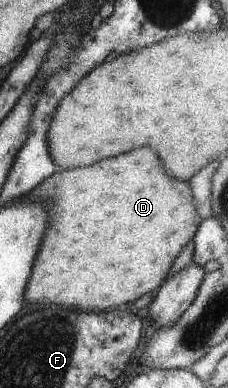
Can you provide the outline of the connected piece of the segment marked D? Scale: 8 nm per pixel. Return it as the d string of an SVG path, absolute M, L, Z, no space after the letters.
M148 147L102 159L90 167L55 172L25 196L30 201L50 203L50 209L44 209L44 213L50 211L50 229L46 229L24 293L26 303L38 305L66 305L68 309L92 313L129 307L140 295L156 291L165 281L171 263L201 223L194 211L188 182L168 179L162 163L158 157L152 159Z

